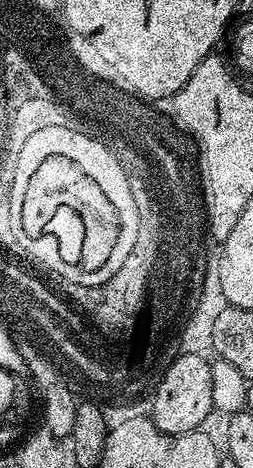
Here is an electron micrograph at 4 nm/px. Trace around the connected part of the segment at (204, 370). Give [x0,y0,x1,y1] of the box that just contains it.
[149,353,215,434]

